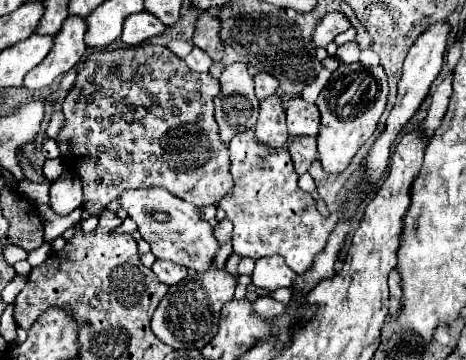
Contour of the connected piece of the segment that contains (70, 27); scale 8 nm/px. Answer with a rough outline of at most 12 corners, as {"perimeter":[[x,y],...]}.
{"perimeter":[[68,16],[24,86],[46,88],[86,52],[86,20]]}

